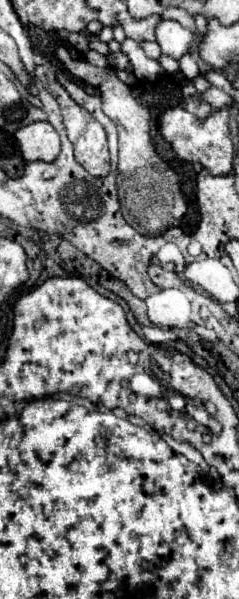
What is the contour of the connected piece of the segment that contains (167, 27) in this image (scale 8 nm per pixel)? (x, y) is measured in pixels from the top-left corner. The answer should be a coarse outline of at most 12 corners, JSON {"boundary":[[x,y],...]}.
{"boundary":[[179,22],[157,26],[161,52],[181,60],[191,52],[193,32]]}

